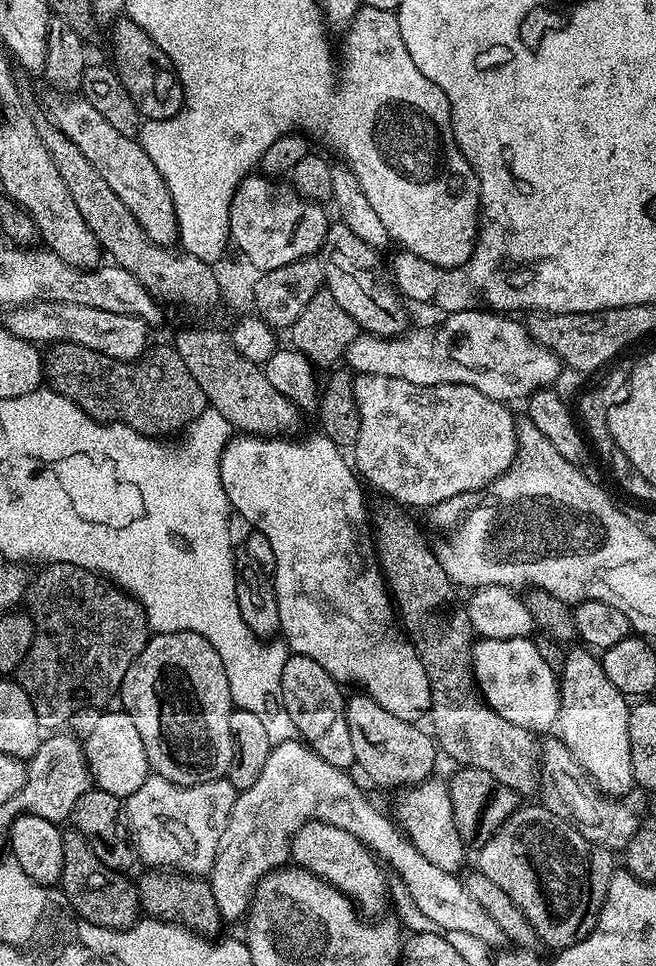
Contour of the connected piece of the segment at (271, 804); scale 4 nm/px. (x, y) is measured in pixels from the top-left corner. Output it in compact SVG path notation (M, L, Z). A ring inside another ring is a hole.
M299 739L287 740L273 747L272 753L266 758L266 766L262 766L262 774L258 774L258 782L254 782L254 786L243 789L237 795L234 810L230 810L226 830L220 839L220 849L210 873L210 883L214 902L218 902L221 921L243 921L247 917L260 880L289 863L294 834L309 820L317 820L323 824L338 826L338 830L346 830L354 834L354 838L364 843L369 852L379 857L389 869L392 867L400 875L397 876L399 881L404 883L412 898L412 908L420 911L432 923L429 925L444 932L462 930L462 934L470 934L473 938L478 938L478 942L486 942L490 950L503 949L506 941L501 927L494 922L494 918L490 918L490 914L486 914L486 910L482 910L481 904L475 898L470 898L463 879L455 872L438 870L434 862L422 858L420 851L413 846L397 823L390 816L389 818L383 816L368 801L367 794L348 775L345 769L330 766L330 762L318 758L318 754Z

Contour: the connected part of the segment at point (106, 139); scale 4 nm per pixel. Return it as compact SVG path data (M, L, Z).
M60 94L52 96L46 108L62 134L66 134L66 138L70 138L70 142L74 142L82 154L86 154L94 170L98 170L98 174L106 178L110 190L114 190L114 194L126 202L126 210L138 218L138 226L146 230L155 244L175 245L180 235L176 207L162 174L158 174L146 150L142 150L139 139L118 134L118 130L114 130L114 126L110 126L110 122L106 122L106 118L102 118L102 114L98 114L98 110L94 110L94 106L83 98L67 98Z

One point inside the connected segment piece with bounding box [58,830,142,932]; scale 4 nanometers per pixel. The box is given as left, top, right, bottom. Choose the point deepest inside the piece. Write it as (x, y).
(101, 895)

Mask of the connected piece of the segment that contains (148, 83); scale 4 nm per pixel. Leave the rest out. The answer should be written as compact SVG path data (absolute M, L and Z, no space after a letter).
M117 19L110 28L112 29L112 54L116 58L116 64L114 63L116 75L119 76L122 86L130 94L130 98L136 104L136 108L144 120L174 118L184 107L184 91L179 78L176 77L175 70L172 69L170 58L152 41L150 34L146 34L146 30L142 30L139 19L124 19Z

